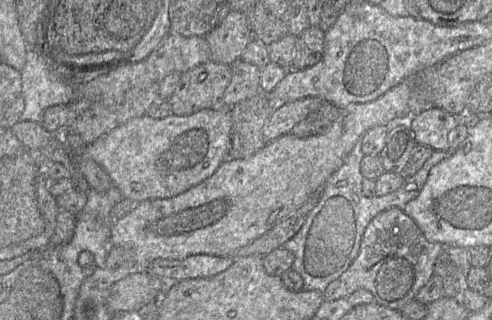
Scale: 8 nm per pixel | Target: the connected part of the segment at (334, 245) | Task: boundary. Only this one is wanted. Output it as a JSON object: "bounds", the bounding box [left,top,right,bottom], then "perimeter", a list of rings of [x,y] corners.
{"bounds":[282,138,451,293],"perimeter":[[[360,138],[341,167],[329,177],[319,192],[319,202],[309,213],[301,229],[282,246],[294,254],[291,269],[302,276],[303,290],[324,293],[327,286],[339,278],[357,257],[361,240],[371,220],[380,212],[392,207],[404,210],[406,204],[419,195],[431,168],[449,158],[451,154],[451,149],[435,150],[420,170],[412,176],[405,177],[403,184],[396,191],[384,196],[366,197],[362,191],[364,176],[361,173],[361,161],[365,154]]]}

